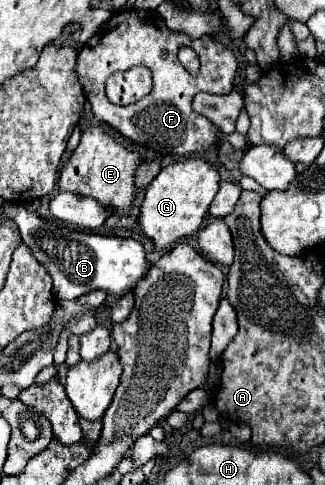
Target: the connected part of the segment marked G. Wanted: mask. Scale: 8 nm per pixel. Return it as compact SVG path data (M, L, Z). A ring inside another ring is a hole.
M203 157L177 159L151 181L139 211L139 227L153 241L157 251L171 247L175 241L197 233L207 215L213 197L219 191L219 171Z

